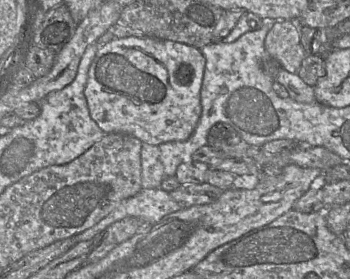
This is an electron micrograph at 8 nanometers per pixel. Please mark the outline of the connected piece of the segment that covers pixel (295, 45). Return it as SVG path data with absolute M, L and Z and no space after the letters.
M278 20L268 31L265 50L290 73L298 73L307 56L300 40L300 26L292 20Z

